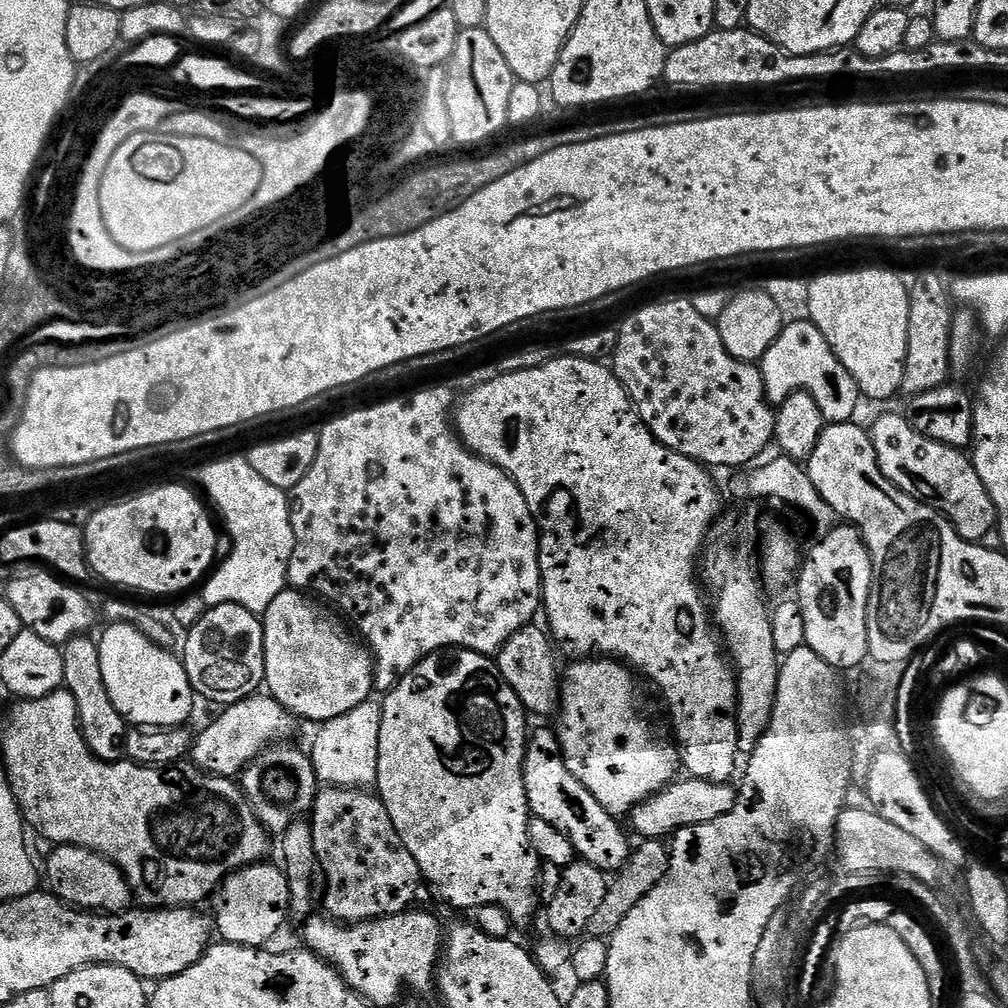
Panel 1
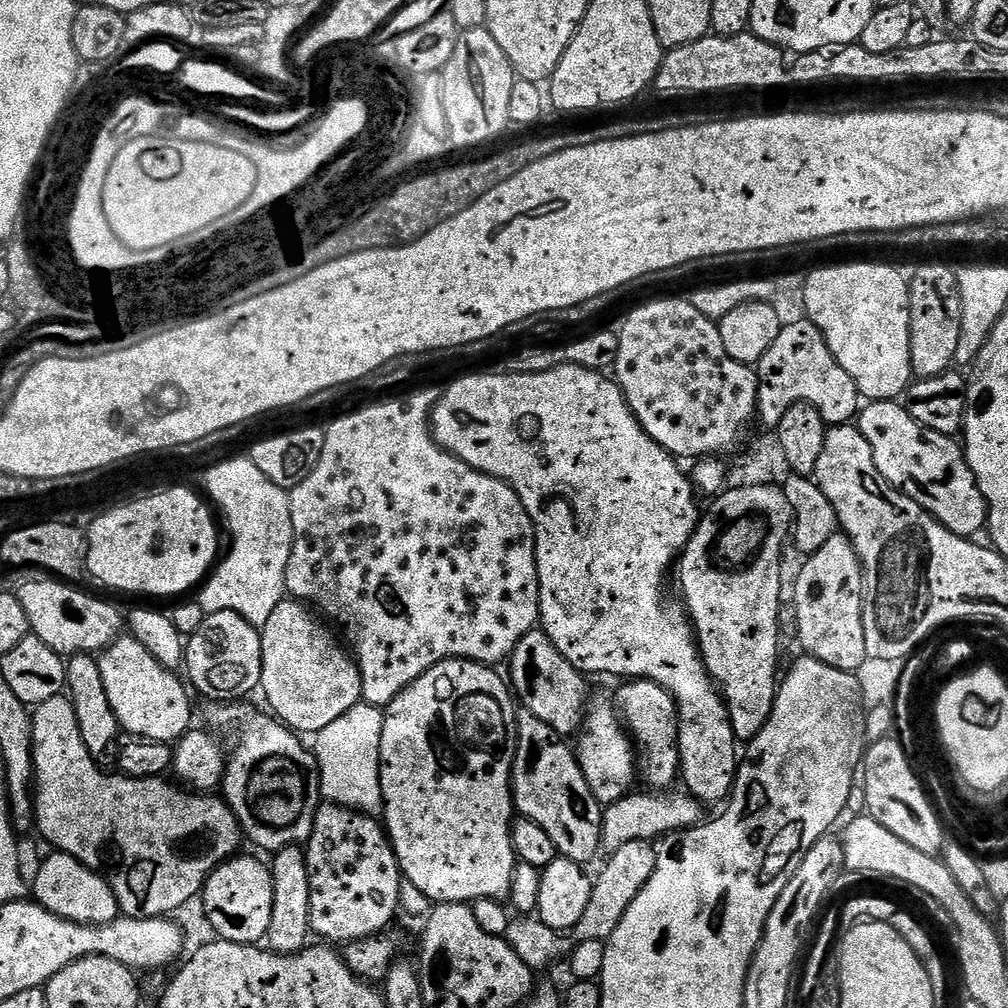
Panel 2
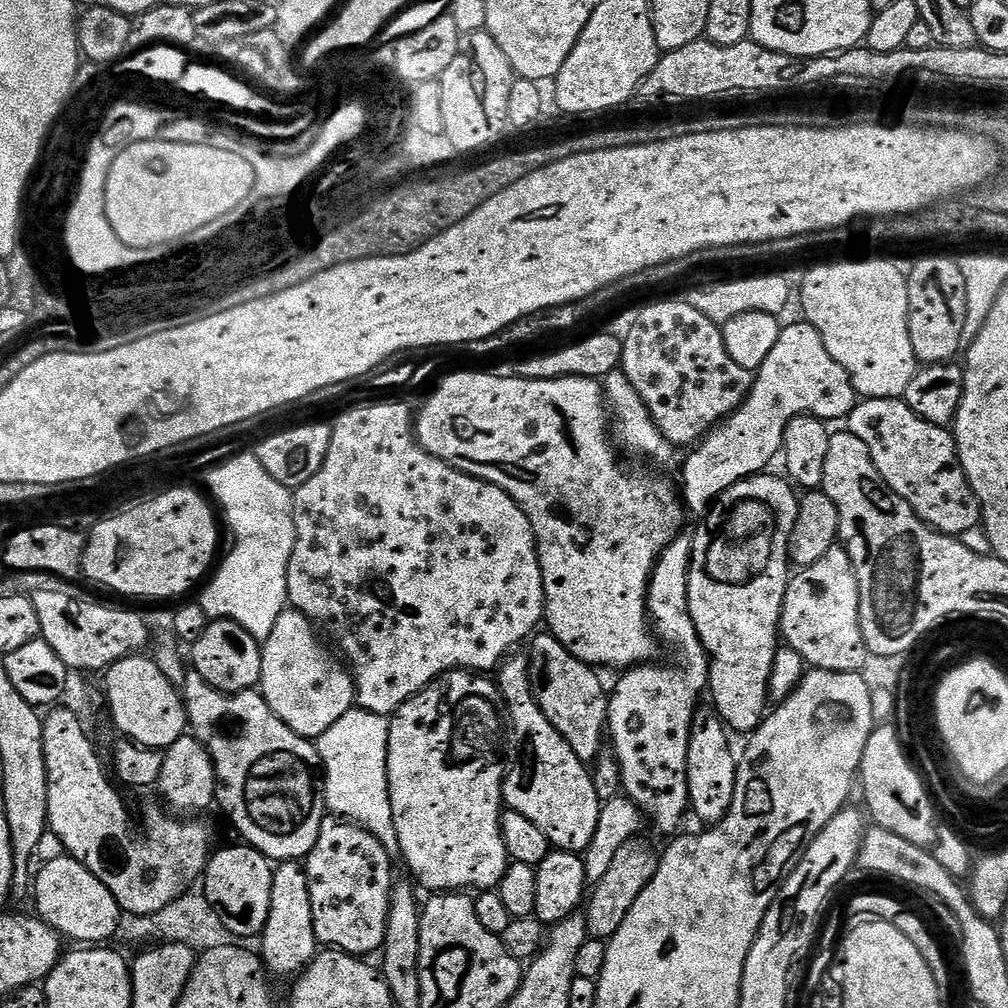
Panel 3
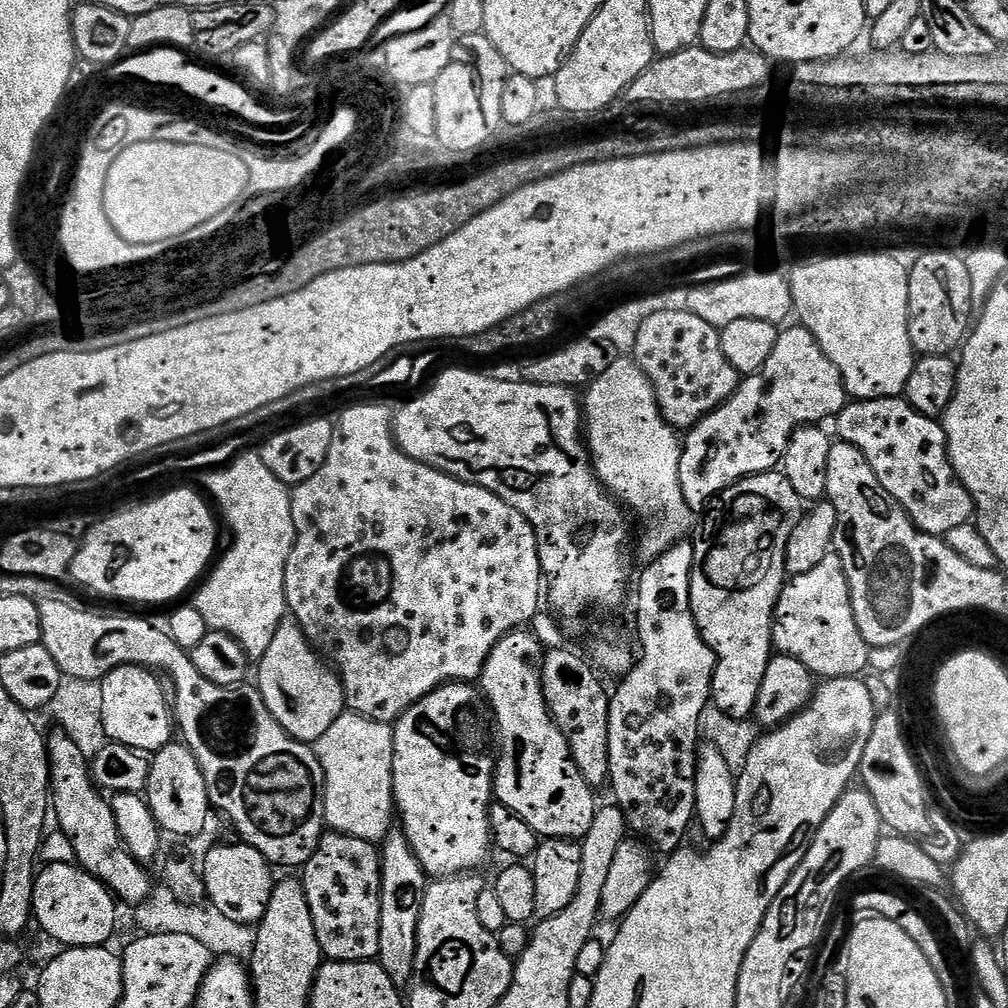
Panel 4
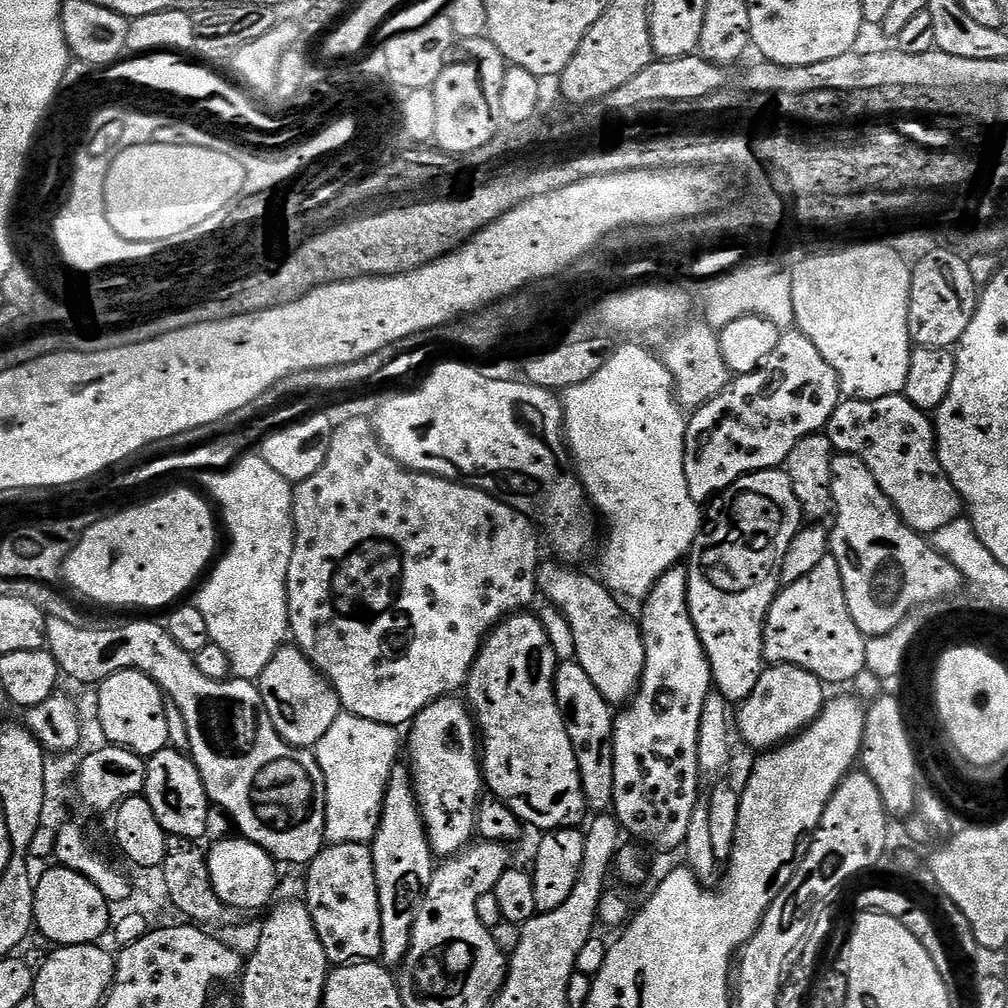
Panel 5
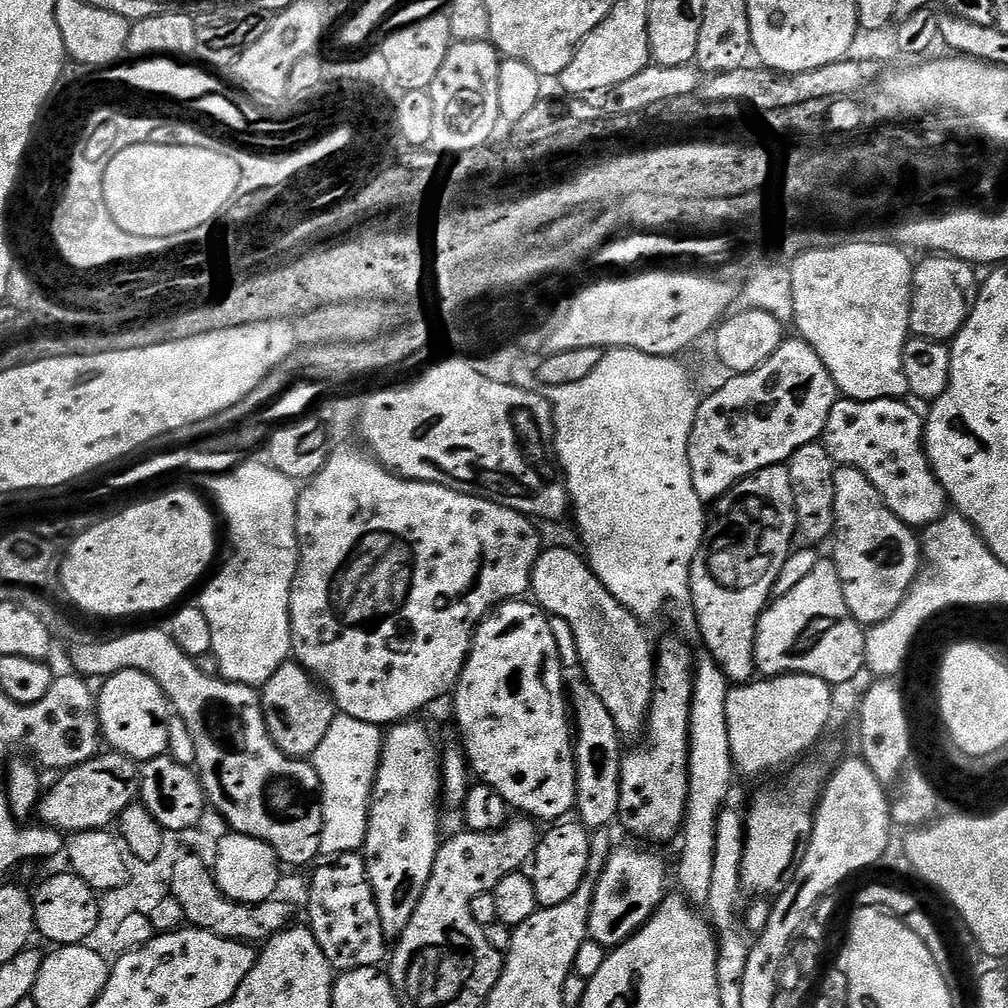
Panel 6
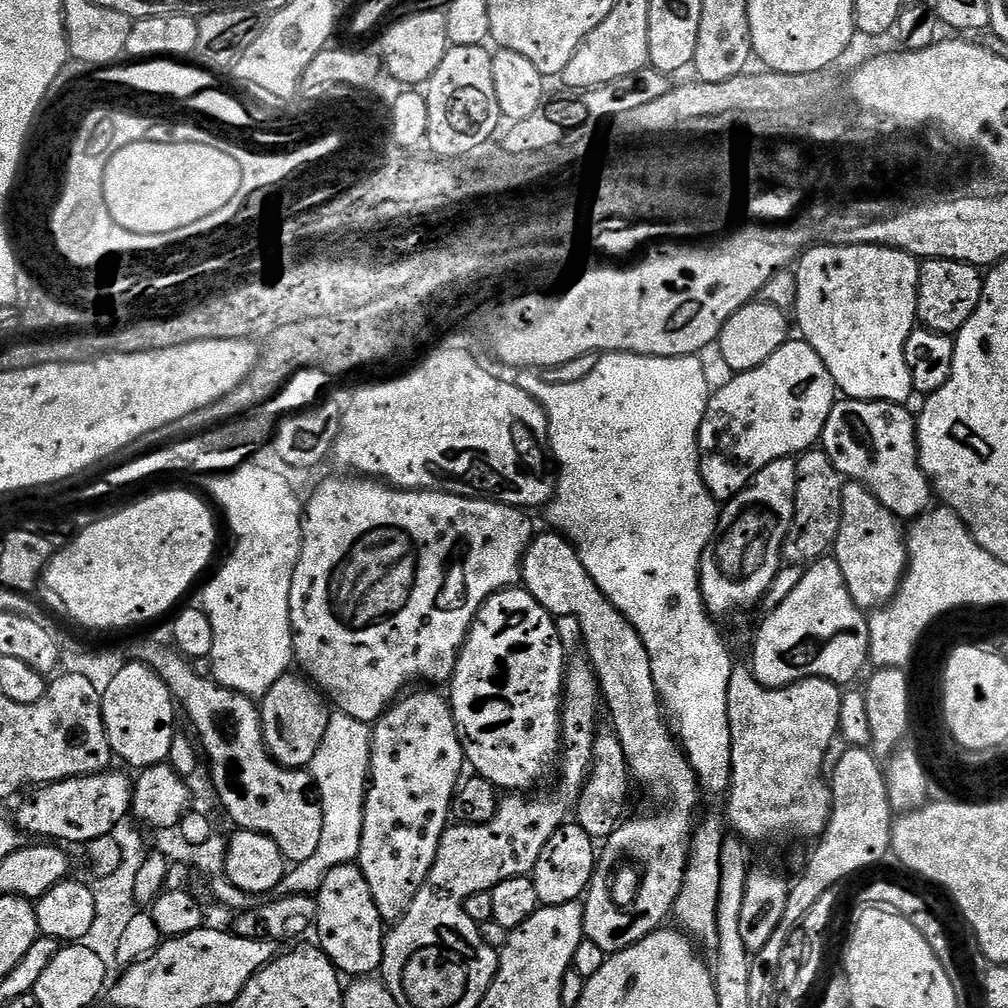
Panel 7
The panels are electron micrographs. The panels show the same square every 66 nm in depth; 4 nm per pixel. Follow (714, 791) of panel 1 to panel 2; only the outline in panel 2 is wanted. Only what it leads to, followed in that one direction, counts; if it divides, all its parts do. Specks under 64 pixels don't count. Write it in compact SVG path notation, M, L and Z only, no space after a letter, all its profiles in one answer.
M645 790L633 791L622 799L614 801L603 809L604 829L602 844L605 849L615 850L635 840L655 841L656 836L683 832L685 828L694 828L705 819L705 805L687 791Z

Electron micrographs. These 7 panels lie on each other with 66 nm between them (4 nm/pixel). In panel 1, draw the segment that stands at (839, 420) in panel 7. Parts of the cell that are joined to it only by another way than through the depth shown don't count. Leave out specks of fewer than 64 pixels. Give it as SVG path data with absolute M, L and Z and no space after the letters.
M899 411L877 415L870 427L870 435L878 466L894 486L943 514L964 540L984 542L991 532L993 535L997 527L996 507L986 486L982 486L982 478L978 478L978 470L967 451L926 438L926 434L914 430Z

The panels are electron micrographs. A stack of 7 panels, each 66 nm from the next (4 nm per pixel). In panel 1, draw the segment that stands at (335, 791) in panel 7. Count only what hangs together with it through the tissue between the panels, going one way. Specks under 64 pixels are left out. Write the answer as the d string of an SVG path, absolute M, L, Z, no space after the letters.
M375 699L363 700L354 710L323 721L320 733L310 747L317 781L333 788L371 789L378 778L378 734L382 726L382 707Z

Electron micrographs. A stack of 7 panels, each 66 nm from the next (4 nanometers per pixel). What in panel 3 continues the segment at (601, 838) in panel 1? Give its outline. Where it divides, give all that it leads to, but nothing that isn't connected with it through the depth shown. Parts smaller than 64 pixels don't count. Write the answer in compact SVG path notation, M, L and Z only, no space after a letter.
M523 655L515 656L505 659L498 672L502 704L507 719L508 716L512 719L512 740L516 743L516 760L520 763L507 765L504 803L511 811L530 818L530 822L546 834L553 849L583 854L590 846L590 838L594 838L594 830L598 830L602 801L596 793L596 781L578 754L570 750L566 738L562 738L562 734L550 726L546 714L542 714L528 680L528 661Z

